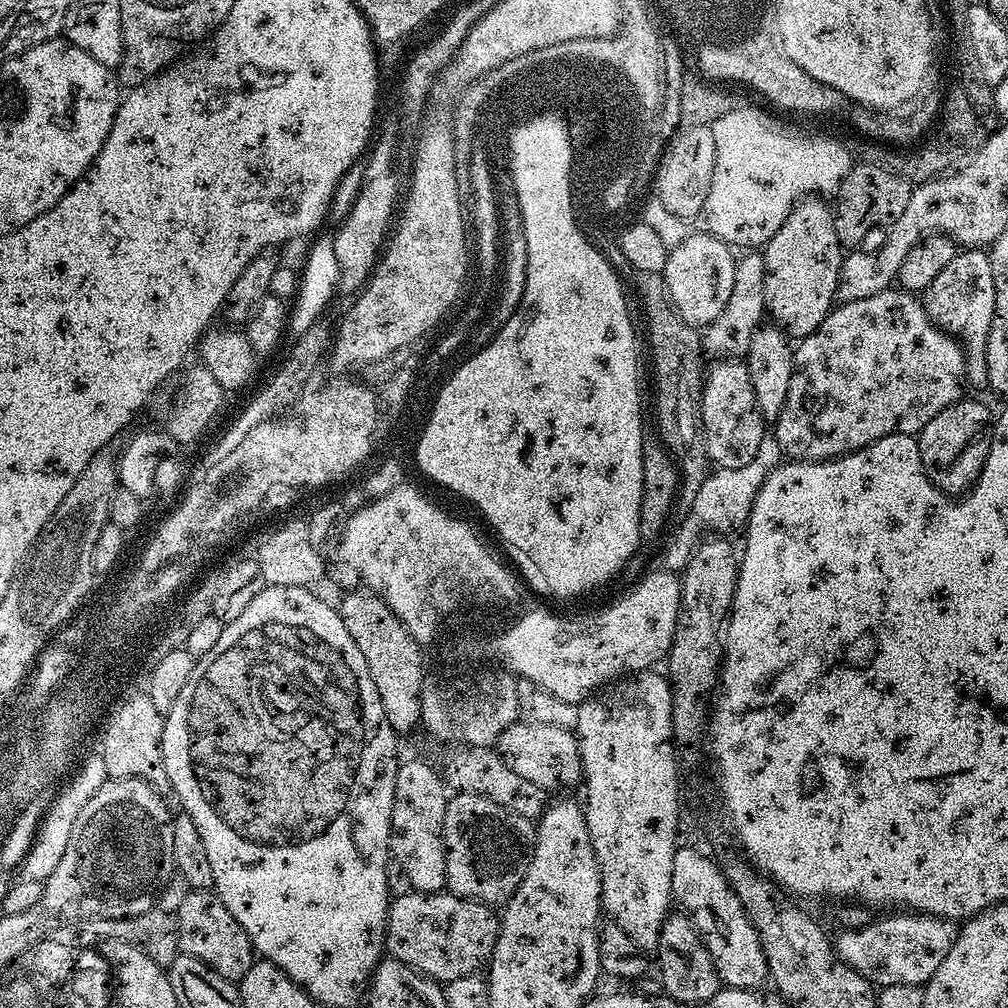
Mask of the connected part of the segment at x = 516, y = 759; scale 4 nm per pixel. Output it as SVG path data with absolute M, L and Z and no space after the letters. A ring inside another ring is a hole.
M517 722L500 736L498 751L510 770L546 790L572 788L581 783L580 743L576 741L575 731L562 726Z

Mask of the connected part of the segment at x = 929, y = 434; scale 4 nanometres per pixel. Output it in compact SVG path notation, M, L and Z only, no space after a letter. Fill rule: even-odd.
M961 398L946 410L938 410L918 434L924 472L936 488L951 496L963 495L976 483L992 441L994 412L982 401L968 399Z

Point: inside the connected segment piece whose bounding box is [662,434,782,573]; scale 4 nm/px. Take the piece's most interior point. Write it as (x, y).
(724, 502)

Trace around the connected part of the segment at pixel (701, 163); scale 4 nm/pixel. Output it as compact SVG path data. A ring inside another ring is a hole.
M711 127L677 131L669 139L656 167L654 186L660 204L676 216L699 217L710 190L710 182L716 165L716 147Z

